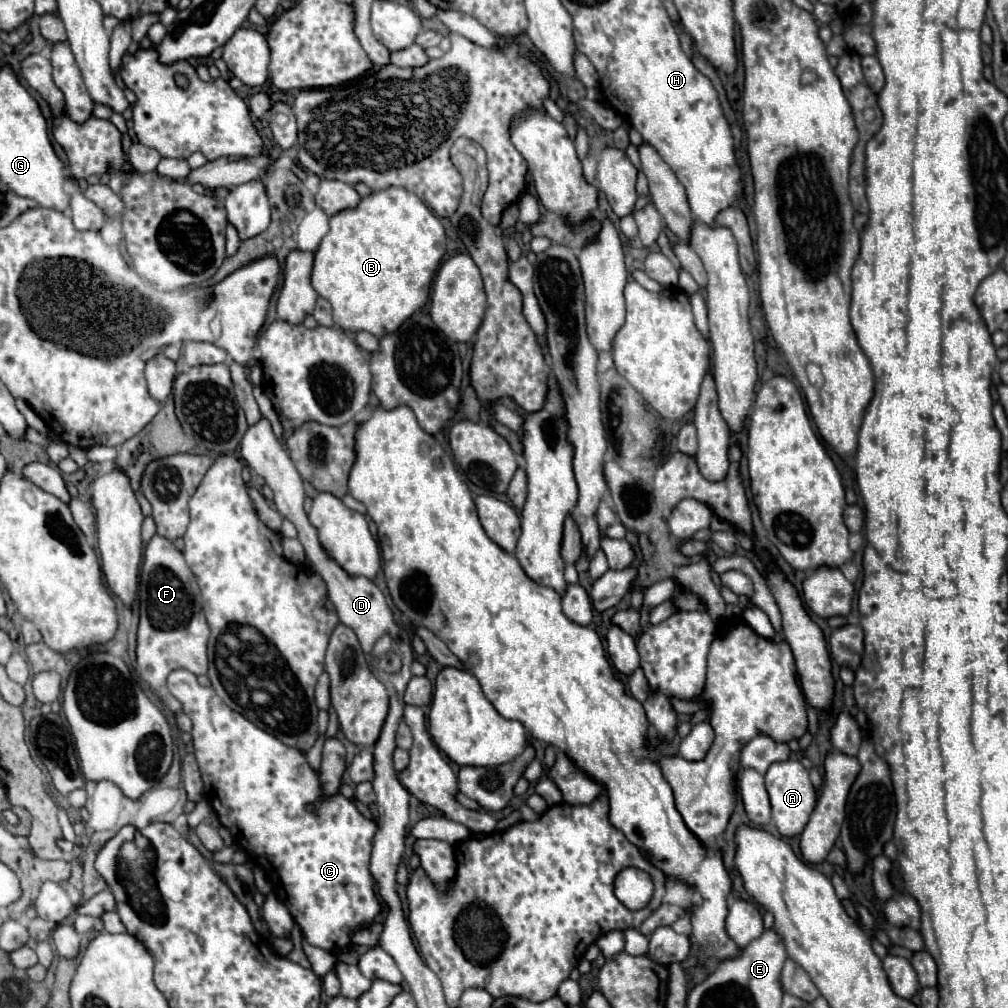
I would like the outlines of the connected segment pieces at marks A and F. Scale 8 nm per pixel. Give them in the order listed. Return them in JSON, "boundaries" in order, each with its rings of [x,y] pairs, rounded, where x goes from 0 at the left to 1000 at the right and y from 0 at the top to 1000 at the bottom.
{"boundaries":[[[[792,754],[768,756],[768,760],[764,760],[760,766],[760,784],[766,798],[766,813],[772,825],[780,831],[792,829],[802,817],[802,812],[810,800],[810,784],[802,772],[802,764]]],[[[157,530],[145,540],[143,558],[139,567],[139,621],[137,621],[137,643],[135,643],[135,665],[147,681],[157,687],[159,694],[169,704],[179,704],[179,696],[167,688],[165,673],[169,667],[183,663],[190,669],[206,667],[204,637],[206,637],[206,619],[200,607],[198,585],[183,558],[181,548],[173,540]]]]}

